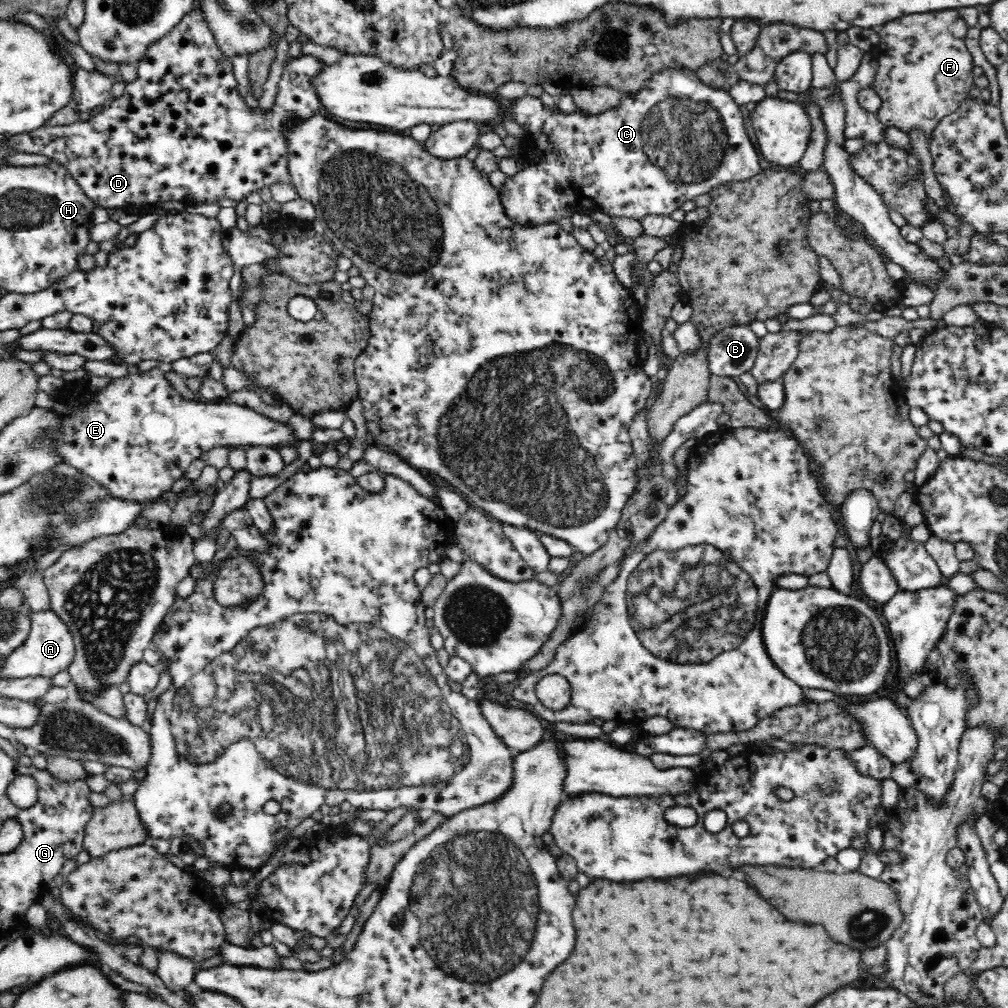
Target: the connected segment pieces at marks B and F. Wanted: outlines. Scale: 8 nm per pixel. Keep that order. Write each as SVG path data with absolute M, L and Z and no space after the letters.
M746 325L720 330L708 344L710 371L737 380L750 372L760 354L760 338Z
M940 10L926 14L902 16L880 26L878 46L890 56L890 68L878 68L872 88L882 97L882 106L877 110L877 117L887 127L896 127L901 131L922 130L927 140L932 129L943 116L952 114L960 103L968 97L968 92L975 86L973 59L966 49L966 31L968 23L957 10Z

